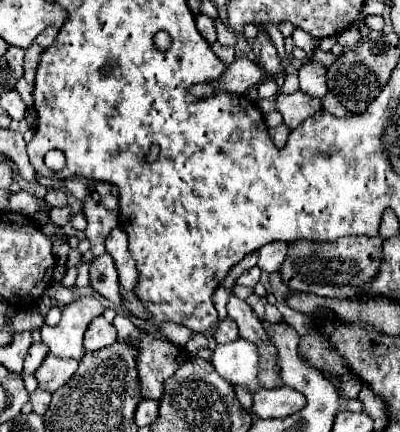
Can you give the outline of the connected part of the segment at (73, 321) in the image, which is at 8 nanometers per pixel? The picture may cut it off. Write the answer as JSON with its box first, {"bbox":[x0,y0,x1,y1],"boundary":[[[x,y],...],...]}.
{"bbox":[41,298,105,360],"boundary":[[[77,298],[69,302],[57,326],[43,326],[41,338],[49,346],[51,354],[57,358],[75,358],[81,360],[85,354],[83,334],[89,322],[101,316],[105,306],[97,298]]]}

